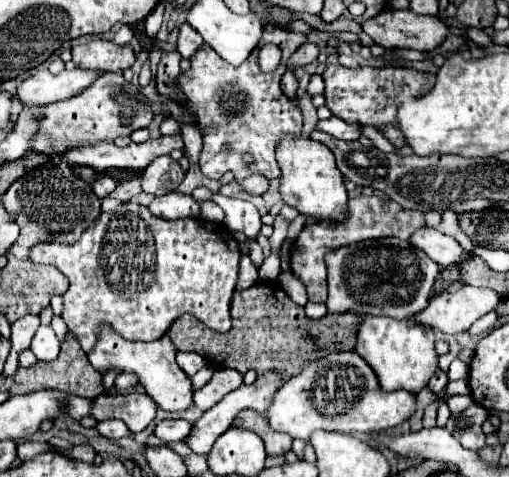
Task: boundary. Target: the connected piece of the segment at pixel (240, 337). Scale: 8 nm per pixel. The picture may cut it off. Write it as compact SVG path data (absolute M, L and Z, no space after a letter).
M275 281L253 285L245 291L235 291L231 317L233 327L227 333L219 333L209 329L191 313L185 313L175 319L167 335L179 351L195 351L203 355L213 369L231 367L243 375L249 369L255 369L257 375L265 371L279 371L285 379L301 373L309 361L317 361L337 351L355 351L359 315L325 315L313 321L305 315L303 307L293 303Z

